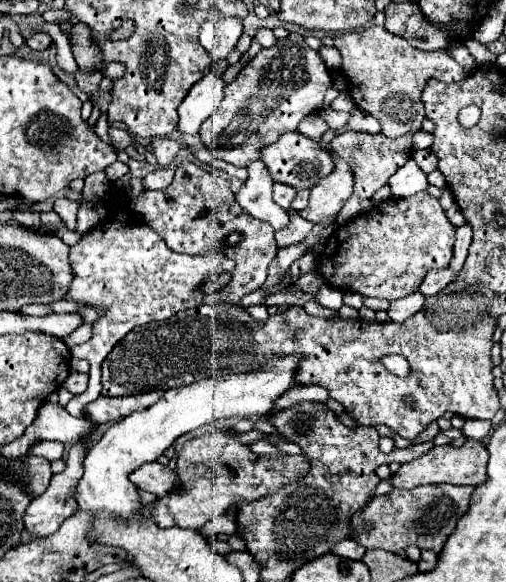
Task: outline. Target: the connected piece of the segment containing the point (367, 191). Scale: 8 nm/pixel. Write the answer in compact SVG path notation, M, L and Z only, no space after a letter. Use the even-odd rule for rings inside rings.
M342 132L332 140L334 152L338 156L342 156L354 170L354 196L350 196L350 200L344 204L344 208L338 214L338 224L350 222L350 218L354 218L360 212L360 202L366 198L372 198L372 194L376 190L380 190L382 186L388 184L388 178L406 164L406 160L412 156L412 136L400 136L400 138L386 138L384 134L366 134L366 132Z

